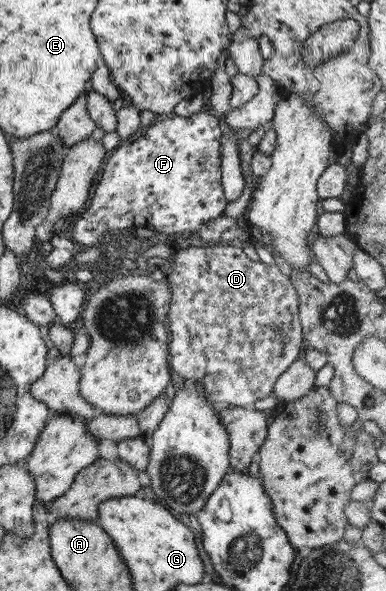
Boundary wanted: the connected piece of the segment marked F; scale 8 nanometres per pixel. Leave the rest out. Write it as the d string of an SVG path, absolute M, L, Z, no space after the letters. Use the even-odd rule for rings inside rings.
M207 111L194 113L187 117L183 116L160 116L154 120L153 124L149 124L144 130L136 134L132 139L127 139L126 143L120 143L113 154L111 153L109 159L105 161L102 165L101 179L99 183L95 185L93 189L93 197L89 201L89 205L86 206L83 215L79 215L77 219L72 219L65 223L60 229L60 233L64 230L69 231L69 237L80 243L80 245L85 249L87 247L93 247L98 245L98 241L104 239L103 235L107 234L107 231L116 231L123 229L131 229L133 227L146 226L153 229L154 231L161 231L167 234L183 233L185 238L197 232L199 225L205 224L213 219L217 219L223 215L223 210L225 209L226 199L223 195L223 189L220 181L220 165L221 165L221 145L220 139L222 137L224 129L219 126L219 118L216 119L215 116L211 116Z

